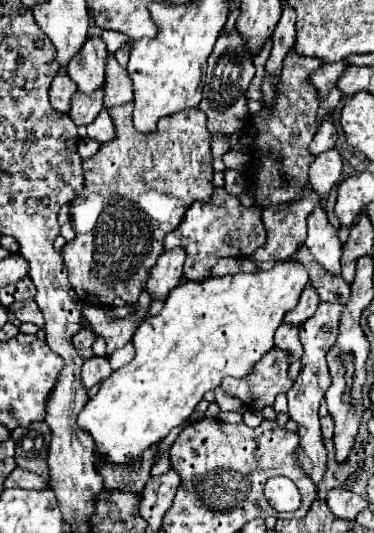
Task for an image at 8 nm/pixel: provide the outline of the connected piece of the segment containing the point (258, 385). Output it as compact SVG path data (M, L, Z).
M272 348L260 362L254 366L250 378L224 378L222 390L234 398L240 398L252 410L262 410L274 404L278 394L286 394L292 388L288 378L290 352Z

